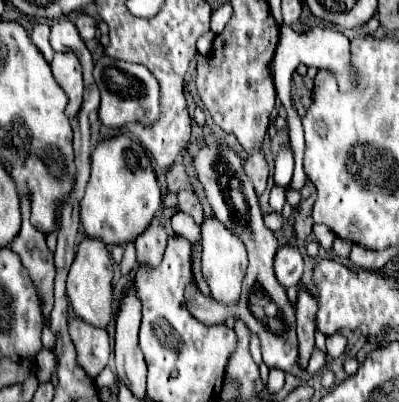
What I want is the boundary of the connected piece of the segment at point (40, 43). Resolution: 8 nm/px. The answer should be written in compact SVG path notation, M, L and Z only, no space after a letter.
M38 22L38 24L34 24L34 26L28 30L28 34L30 34L32 44L36 44L36 48L38 48L38 50L44 54L44 58L50 62L50 60L52 60L52 56L54 56L52 48L50 48L50 42L48 42L50 26L48 26L48 24L44 24L44 22Z

